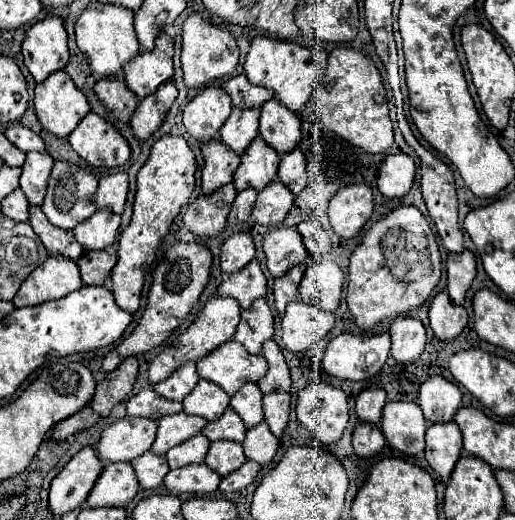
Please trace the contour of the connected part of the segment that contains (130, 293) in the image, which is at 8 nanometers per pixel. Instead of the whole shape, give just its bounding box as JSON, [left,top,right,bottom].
[112,135,196,313]

